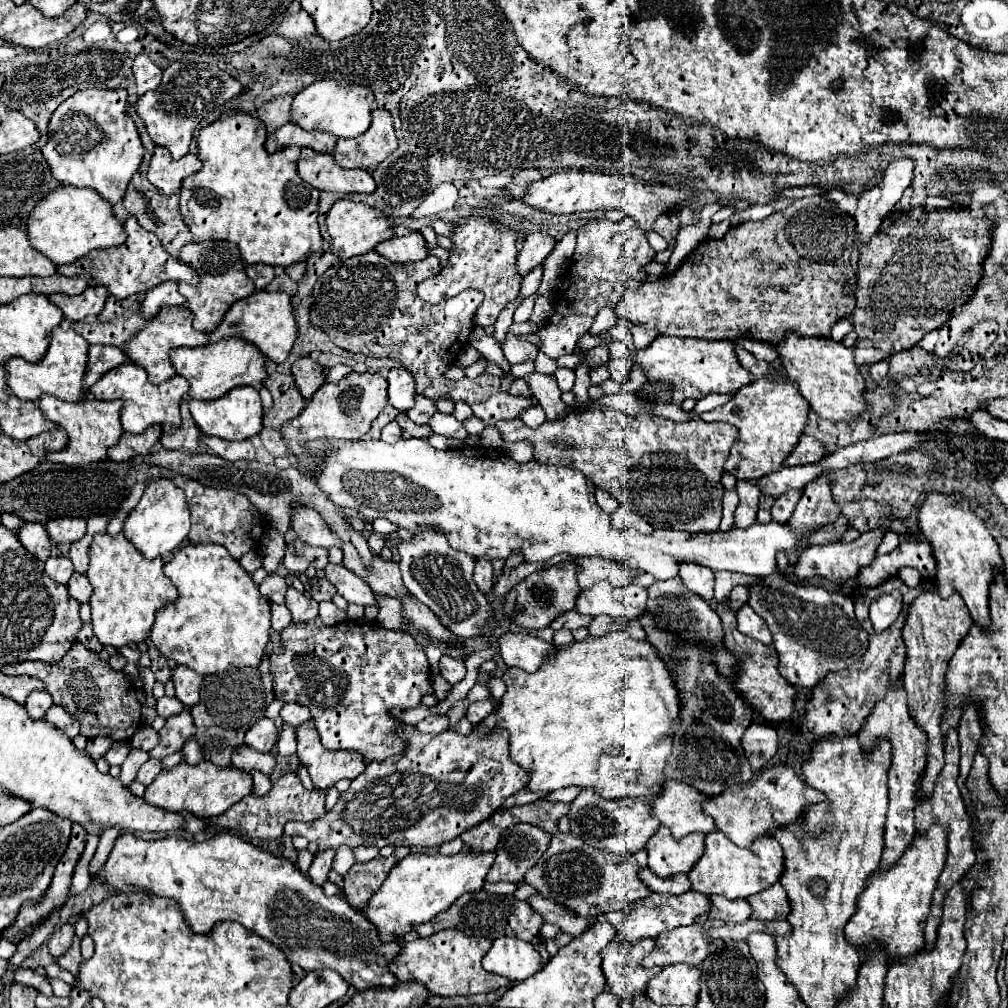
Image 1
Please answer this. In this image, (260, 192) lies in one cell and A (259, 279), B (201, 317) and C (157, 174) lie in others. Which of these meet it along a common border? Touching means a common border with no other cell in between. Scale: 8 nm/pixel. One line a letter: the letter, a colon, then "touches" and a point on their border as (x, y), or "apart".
A: touches (263, 264)
B: touches (229, 242)
C: touches (191, 174)

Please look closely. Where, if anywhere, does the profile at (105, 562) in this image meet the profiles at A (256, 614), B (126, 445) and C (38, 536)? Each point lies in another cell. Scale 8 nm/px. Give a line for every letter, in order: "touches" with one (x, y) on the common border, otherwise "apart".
A: touches (166, 604)
B: apart
C: apart

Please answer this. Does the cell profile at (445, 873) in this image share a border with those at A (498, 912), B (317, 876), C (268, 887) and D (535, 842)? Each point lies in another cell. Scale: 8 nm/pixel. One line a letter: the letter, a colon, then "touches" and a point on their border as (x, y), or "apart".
A: touches (447, 908)
B: apart
C: touches (377, 931)
D: touches (491, 865)

